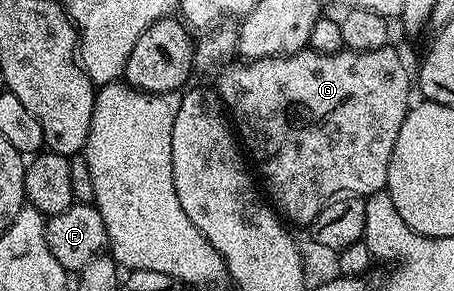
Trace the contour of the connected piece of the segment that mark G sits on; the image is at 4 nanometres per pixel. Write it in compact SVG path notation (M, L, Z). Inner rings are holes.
M388 45L372 51L348 51L344 49L328 55L304 49L292 55L285 55L281 59L231 61L218 72L219 87L217 86L217 94L219 102L223 104L242 146L253 164L254 170L257 172L258 178L260 180L263 178L267 182L266 198L288 224L304 223L304 225L310 225L314 223L317 213L321 213L321 209L326 203L331 202L332 199L340 195L366 197L375 195L378 191L386 188L389 157L393 153L393 145L397 145L397 133L401 133L401 121L405 121L408 110L413 103L413 98L411 99L411 91L413 95L412 72L411 75L407 72L402 57L393 48L394 46Z

